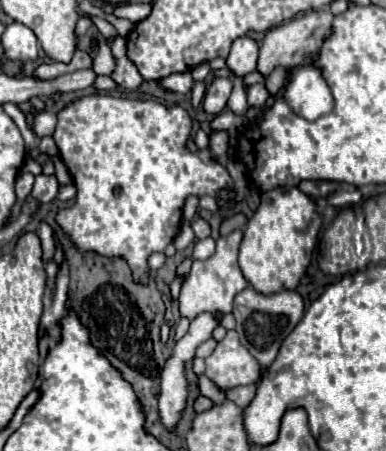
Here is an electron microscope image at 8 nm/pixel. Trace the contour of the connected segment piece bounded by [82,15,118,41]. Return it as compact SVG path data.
M82 15L82 17L89 17L105 40L108 39L108 41L110 41L110 39L114 39L114 37L118 35L114 26L108 21L92 15Z

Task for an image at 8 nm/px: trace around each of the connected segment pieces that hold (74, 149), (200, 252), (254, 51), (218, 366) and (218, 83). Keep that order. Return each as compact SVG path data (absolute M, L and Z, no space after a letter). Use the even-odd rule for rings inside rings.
M108 95L84 97L58 113L58 127L54 141L60 157L74 177L78 195L74 207L68 207L56 215L58 225L78 245L80 251L96 251L106 257L124 257L134 273L142 281L148 279L148 255L164 251L178 233L182 219L182 207L186 197L210 195L218 199L220 191L232 191L234 181L226 167L222 167L210 151L190 153L186 149L188 135L192 131L190 115L182 107L164 107L156 101L118 99Z
M206 237L202 241L196 241L194 245L194 253L192 253L192 259L208 259L212 253L214 253L214 239L212 237Z
M252 37L236 39L232 43L226 63L236 75L242 75L242 77L248 75L250 71L254 71L256 63L258 63L258 41L254 41Z
M228 331L226 337L222 341L218 341L216 349L212 351L212 355L206 359L206 371L204 375L216 383L218 389L228 391L234 389L238 385L252 385L260 379L260 363L250 355L250 351L246 351L246 347L242 347L238 333L236 331Z
M216 77L214 83L208 87L206 97L204 97L204 111L208 113L218 113L226 107L226 101L232 93L232 81L224 77Z

